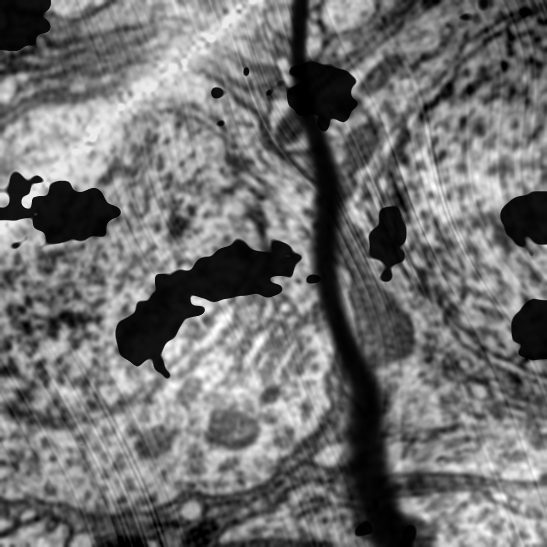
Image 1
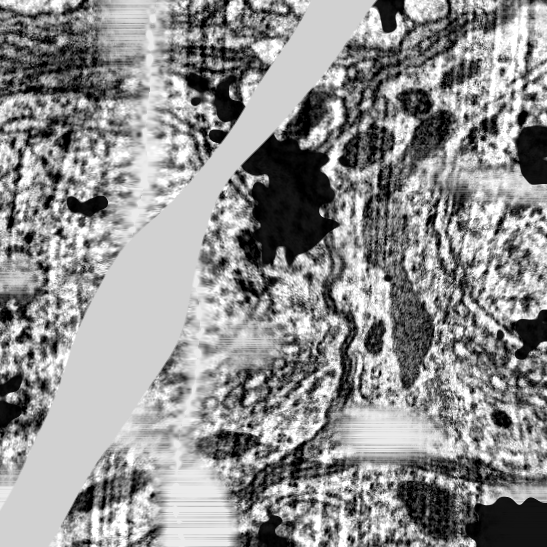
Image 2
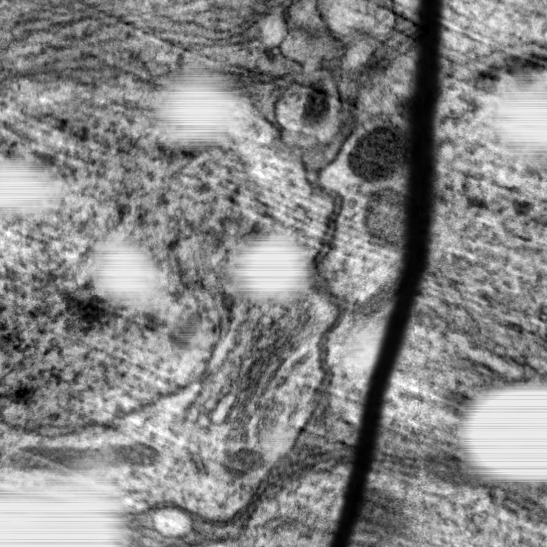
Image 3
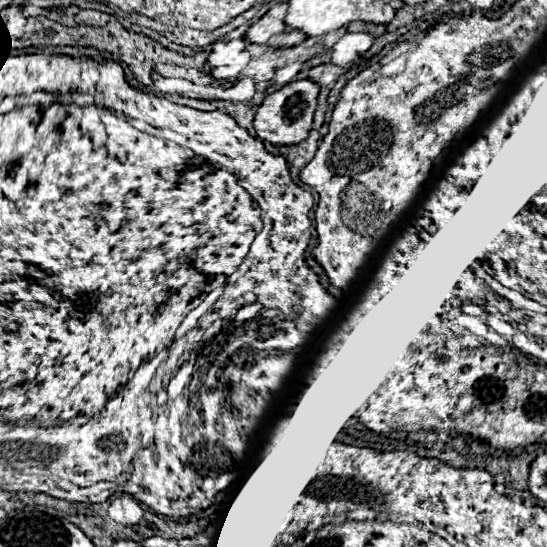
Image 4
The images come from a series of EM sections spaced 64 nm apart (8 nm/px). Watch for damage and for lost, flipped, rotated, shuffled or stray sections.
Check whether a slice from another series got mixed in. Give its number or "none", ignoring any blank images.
none

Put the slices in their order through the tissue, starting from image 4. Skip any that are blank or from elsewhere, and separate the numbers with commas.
4, 3, 2, 1

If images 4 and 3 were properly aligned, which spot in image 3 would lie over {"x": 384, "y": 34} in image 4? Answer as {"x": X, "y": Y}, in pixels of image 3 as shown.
{"x": 386, "y": 38}

